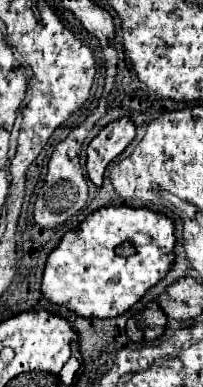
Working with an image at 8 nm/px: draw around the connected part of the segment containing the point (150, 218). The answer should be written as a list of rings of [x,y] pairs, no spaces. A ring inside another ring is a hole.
[[[104,206],[92,212],[80,228],[80,234],[66,232],[60,244],[50,252],[42,276],[42,294],[54,306],[66,306],[82,318],[116,318],[124,314],[144,292],[154,286],[174,262],[174,224],[164,214],[130,206]],[[128,242],[134,246],[132,256],[118,256],[116,248]]]

